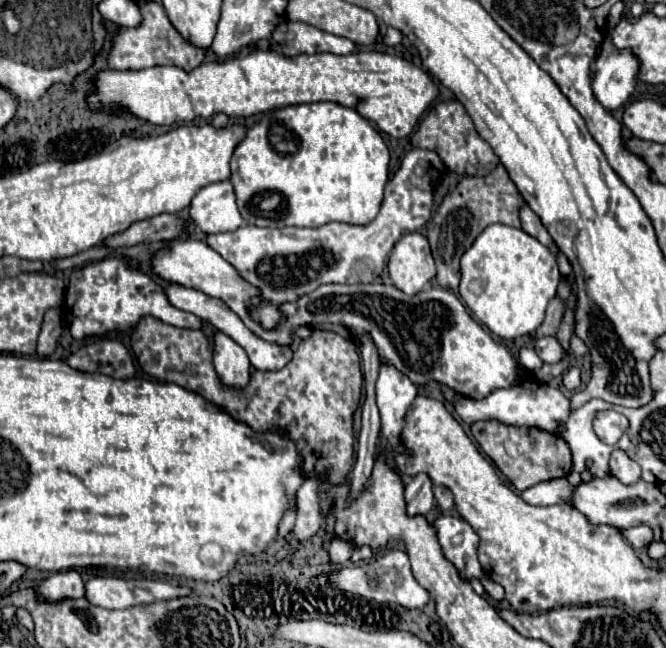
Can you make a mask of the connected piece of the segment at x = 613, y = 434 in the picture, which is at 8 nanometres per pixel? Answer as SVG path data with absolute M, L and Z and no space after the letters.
M606 410L606 412L598 412L592 420L594 424L594 432L596 436L606 442L606 444L616 444L620 440L620 436L624 434L628 420L618 414L615 410Z

